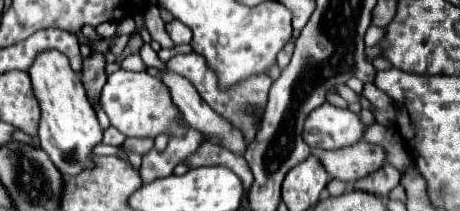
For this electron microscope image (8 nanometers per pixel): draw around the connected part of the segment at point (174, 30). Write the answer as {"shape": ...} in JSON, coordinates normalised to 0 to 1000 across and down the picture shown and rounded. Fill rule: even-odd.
{"shape":[[[376,85],[376,104],[359,114],[359,142],[363,142],[363,161],[372,171],[372,190],[380,209],[411,209],[415,199],[415,142],[380,85]]]}

